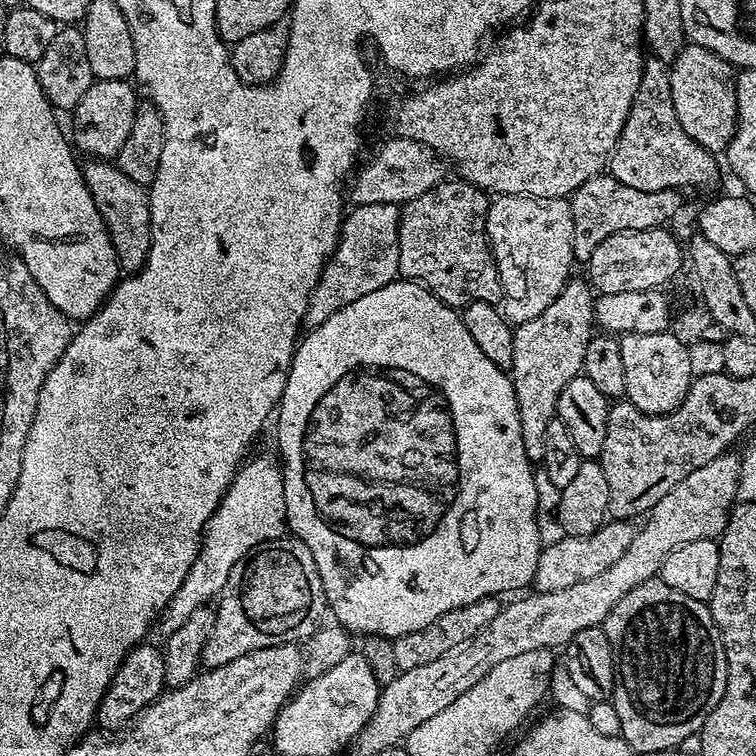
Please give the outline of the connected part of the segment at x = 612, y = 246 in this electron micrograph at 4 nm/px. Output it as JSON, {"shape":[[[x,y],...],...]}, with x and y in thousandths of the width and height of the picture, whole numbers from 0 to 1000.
{"shape":[[[882,300],[854,304],[828,304],[823,310],[807,310],[786,329],[775,345],[775,369],[792,390],[828,389],[828,384],[853,386],[877,382],[899,360],[902,323],[884,308]]]}

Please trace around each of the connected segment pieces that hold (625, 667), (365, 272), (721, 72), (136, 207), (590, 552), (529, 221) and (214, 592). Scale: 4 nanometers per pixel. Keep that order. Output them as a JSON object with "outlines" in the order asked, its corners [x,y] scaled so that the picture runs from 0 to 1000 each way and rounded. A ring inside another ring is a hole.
{"outlines":[[[[864,765],[849,770],[849,775],[839,775],[828,791],[821,791],[796,829],[815,870],[815,909],[807,925],[823,955],[820,974],[832,991],[837,996],[884,995],[903,979],[914,974],[917,978],[960,913],[960,865],[935,798],[907,791],[902,780],[892,780],[878,767]]],[[[474,270],[454,287],[450,317],[407,392],[407,403],[402,410],[403,435],[426,431],[426,426],[431,426],[437,415],[447,415],[452,405],[463,405],[463,399],[474,399],[474,394],[495,389],[495,384],[505,384],[505,378],[517,376],[529,365],[529,278],[530,271],[526,270]]],[[[910,56],[897,71],[894,81],[888,85],[884,102],[892,151],[897,151],[902,172],[907,172],[907,177],[913,177],[913,183],[918,183],[918,188],[923,188],[923,193],[929,193],[935,201],[962,202],[974,176],[974,107],[970,86],[962,85],[950,71],[934,66],[934,61]]],[[[126,209],[118,210],[115,216],[116,218],[112,216],[108,222],[111,239],[119,251],[119,262],[124,262],[124,272],[130,272],[130,283],[135,283],[135,294],[143,306],[143,319],[151,325],[160,361],[184,360],[201,324],[196,249],[167,235],[167,230],[161,230],[161,225],[155,222],[152,216]]],[[[806,687],[786,706],[779,709],[745,709],[738,717],[721,720],[716,724],[712,738],[712,754],[706,769],[710,783],[731,783],[743,780],[759,770],[775,770],[780,765],[796,759],[796,754],[807,754],[828,726],[833,717],[839,717],[841,698],[829,688]]],[[[657,258],[647,269],[642,307],[661,364],[664,411],[681,431],[712,421],[738,389],[743,389],[758,364],[759,288],[757,271],[746,262]]],[[[364,602],[336,603],[319,614],[288,675],[270,698],[265,730],[259,734],[257,749],[251,749],[251,759],[246,759],[235,786],[230,786],[222,803],[212,811],[209,836],[212,831],[213,843],[230,839],[230,833],[235,833],[235,828],[257,812],[257,807],[279,800],[283,791],[290,790],[310,743],[347,717],[365,714],[381,704],[374,618]]]]}

